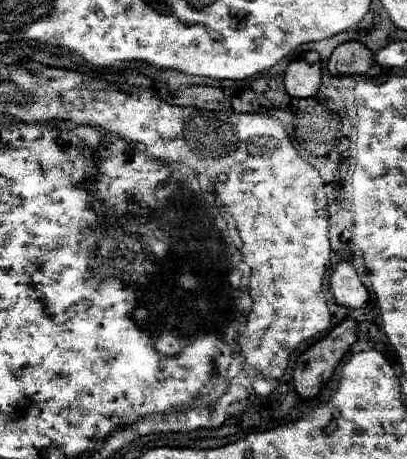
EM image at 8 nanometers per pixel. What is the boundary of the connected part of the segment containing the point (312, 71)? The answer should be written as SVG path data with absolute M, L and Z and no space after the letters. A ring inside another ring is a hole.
M308 51L288 65L284 87L292 97L314 97L320 87L320 77L320 55L316 51Z

